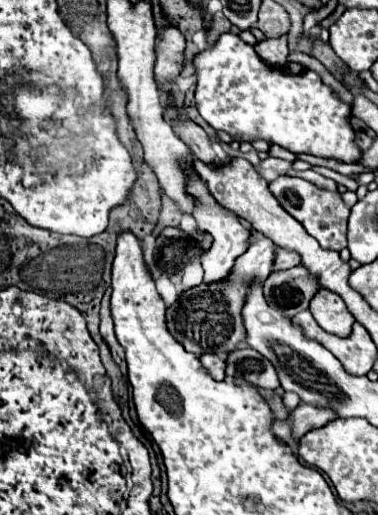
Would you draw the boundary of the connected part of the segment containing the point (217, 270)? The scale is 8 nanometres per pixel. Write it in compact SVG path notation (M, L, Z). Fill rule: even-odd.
M192 177L190 179L190 195L194 195L198 199L198 205L196 205L196 211L194 211L194 219L198 223L198 231L208 231L212 235L212 247L202 255L202 267L204 267L204 281L206 283L212 283L212 281L218 281L222 277L226 277L226 273L230 273L232 265L234 265L234 259L238 255L242 255L250 241L250 229L240 221L236 219L234 215L230 215L228 211L224 211L222 207L216 205L214 197L210 197L208 189L206 189L206 183L202 183L198 177Z

